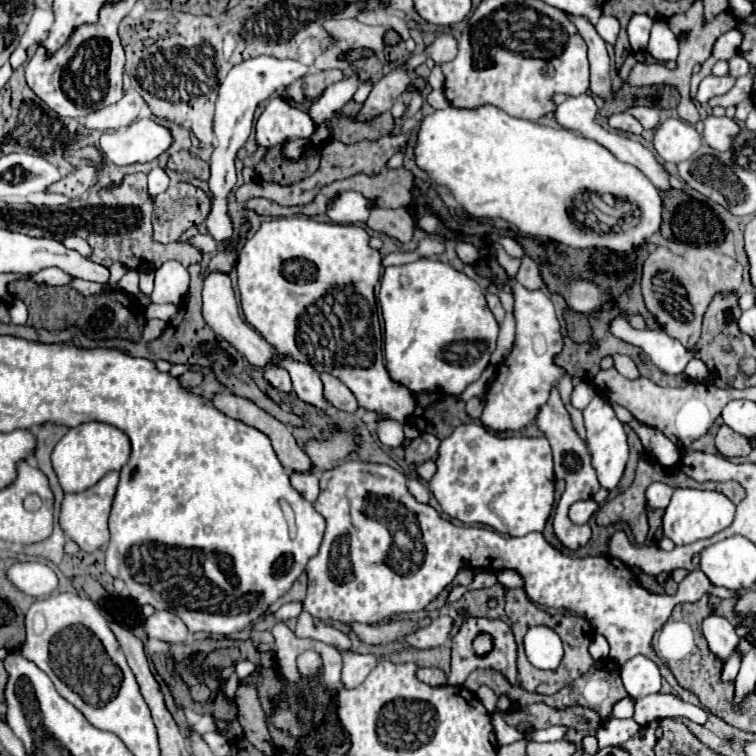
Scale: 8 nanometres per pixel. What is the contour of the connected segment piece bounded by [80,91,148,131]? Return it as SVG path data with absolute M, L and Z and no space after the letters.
M126 91L126 95L118 103L104 107L102 111L94 111L94 115L88 115L86 119L80 119L80 121L86 127L98 129L98 131L120 129L120 127L128 127L132 121L136 121L140 111L146 107L148 105L140 93Z

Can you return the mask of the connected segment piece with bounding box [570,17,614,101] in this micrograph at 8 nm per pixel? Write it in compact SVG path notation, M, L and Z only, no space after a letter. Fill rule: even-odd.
M570 17L572 23L578 27L582 39L588 45L588 61L590 61L590 93L594 97L600 97L604 101L614 99L612 91L612 81L610 81L610 59L606 51L606 43L602 37L596 33L594 25L588 23L588 19L574 19Z

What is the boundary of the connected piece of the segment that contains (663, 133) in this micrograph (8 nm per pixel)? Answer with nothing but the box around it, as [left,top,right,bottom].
[652,119,702,163]

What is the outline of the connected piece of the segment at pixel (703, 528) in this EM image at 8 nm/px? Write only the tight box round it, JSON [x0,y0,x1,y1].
[662,489,734,545]

